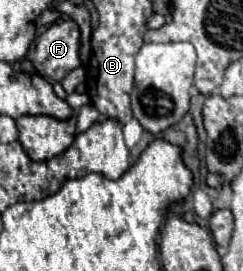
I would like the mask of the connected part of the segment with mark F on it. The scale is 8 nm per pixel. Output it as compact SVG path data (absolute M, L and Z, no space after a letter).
M74 20L48 26L36 40L34 68L40 76L60 82L70 70L80 66L80 28Z

